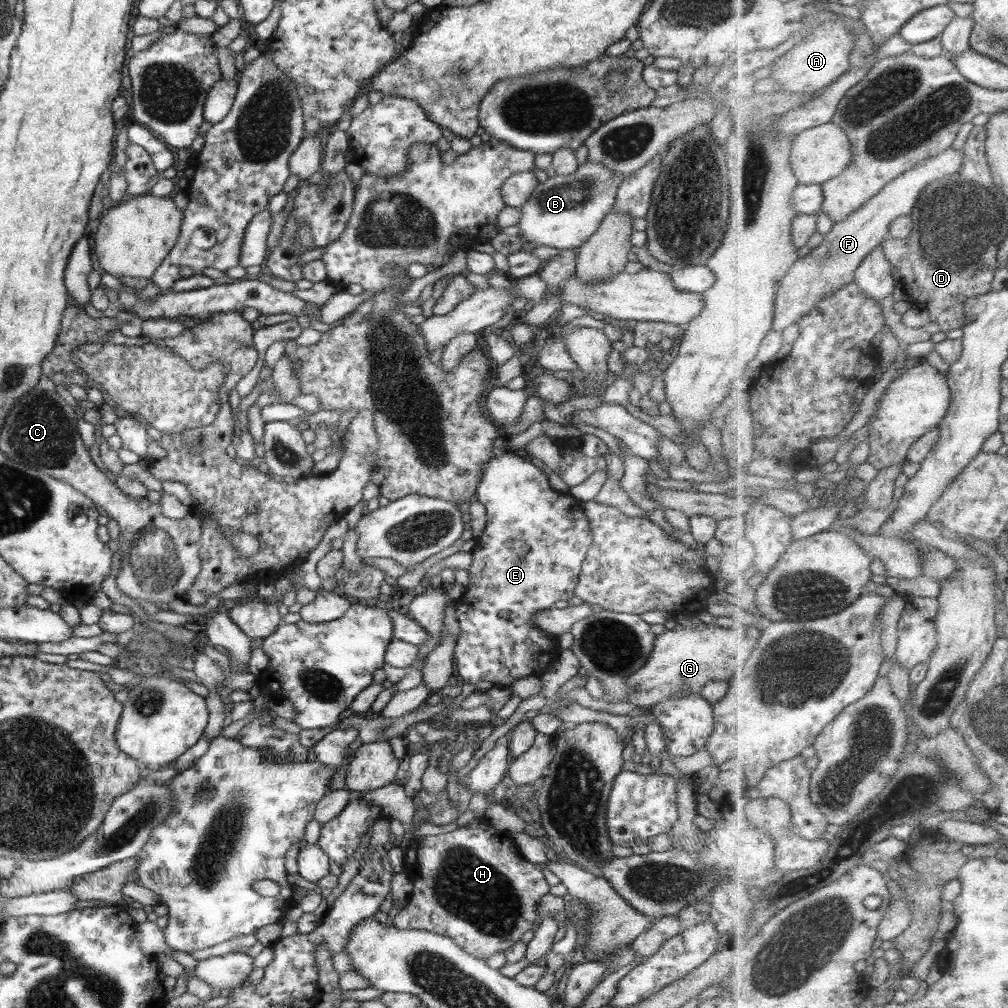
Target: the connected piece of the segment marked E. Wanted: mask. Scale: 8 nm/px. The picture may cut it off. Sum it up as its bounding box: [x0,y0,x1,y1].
[453,448,593,687]

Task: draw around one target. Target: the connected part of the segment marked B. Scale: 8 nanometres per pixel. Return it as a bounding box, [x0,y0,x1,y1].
[519,162,626,251]

